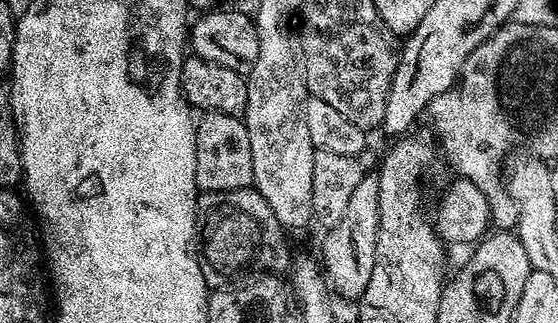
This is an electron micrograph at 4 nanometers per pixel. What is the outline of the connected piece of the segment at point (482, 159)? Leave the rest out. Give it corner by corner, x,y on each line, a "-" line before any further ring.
477,53
472,54
471,57
465,61
465,68
460,78
457,80
456,86
453,87
453,89
448,90
447,92
443,92
439,96
435,96
434,98
429,101
429,109
427,111
427,119
429,118
429,126
433,130
437,130
437,134
439,137
441,137
441,142
439,141
440,149
443,151
443,157
448,163
450,167
453,166
455,169
457,169
456,173
460,175
460,177
466,178
467,180
471,180
471,184
475,184
475,188
479,188
479,192
483,192
484,199
487,200
487,208
489,209
489,221
492,223
494,227
498,231
501,232
513,232
517,229
517,221
519,220
519,212
521,211
522,207
519,207
515,204
515,200
511,196
511,192
509,191
509,187
507,185
507,178
503,173
503,166
493,166
495,164
495,160
493,158
498,158
502,163
506,161
507,158
507,152
505,149
508,148
509,142
511,143
511,131
508,130
506,125
504,124
505,117
501,115
501,105
499,104
499,100
495,100
495,118
487,118
487,116
491,116
491,104
487,104
485,100
481,100
481,102
477,102
477,69
475,67
477,66

